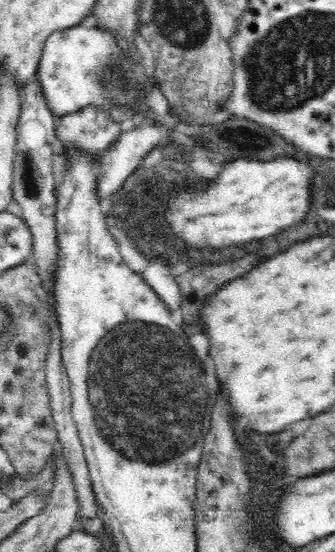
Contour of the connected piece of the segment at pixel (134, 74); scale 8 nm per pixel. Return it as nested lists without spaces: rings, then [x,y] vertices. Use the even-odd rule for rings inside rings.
[[[77,23],[70,27],[57,29],[46,41],[38,74],[42,78],[44,91],[54,115],[63,117],[83,109],[100,109],[106,113],[112,107],[130,108],[135,112],[131,119],[122,121],[120,132],[142,126],[144,118],[151,110],[146,103],[152,91],[164,91],[162,80],[153,77],[150,81],[144,73],[141,59],[132,57],[128,46],[120,45],[118,34],[102,25]]]

